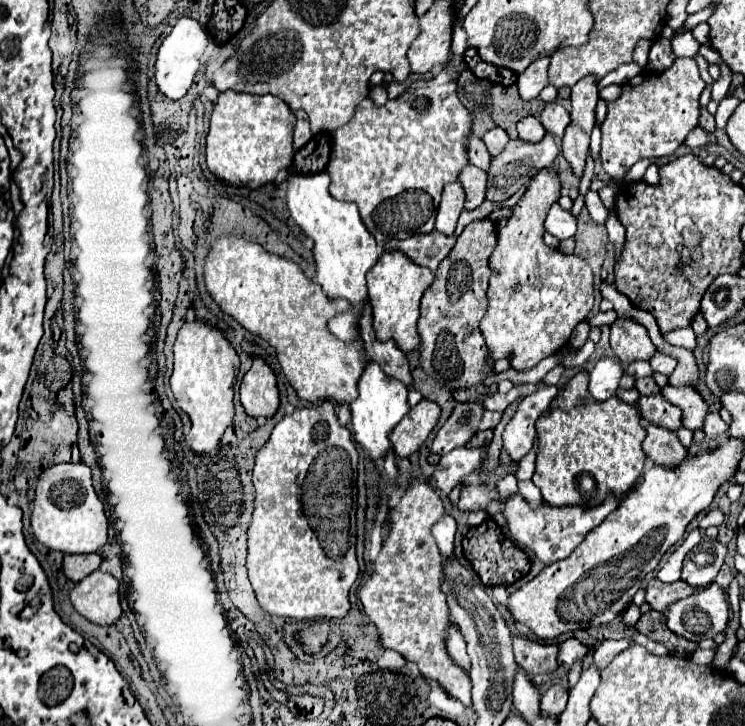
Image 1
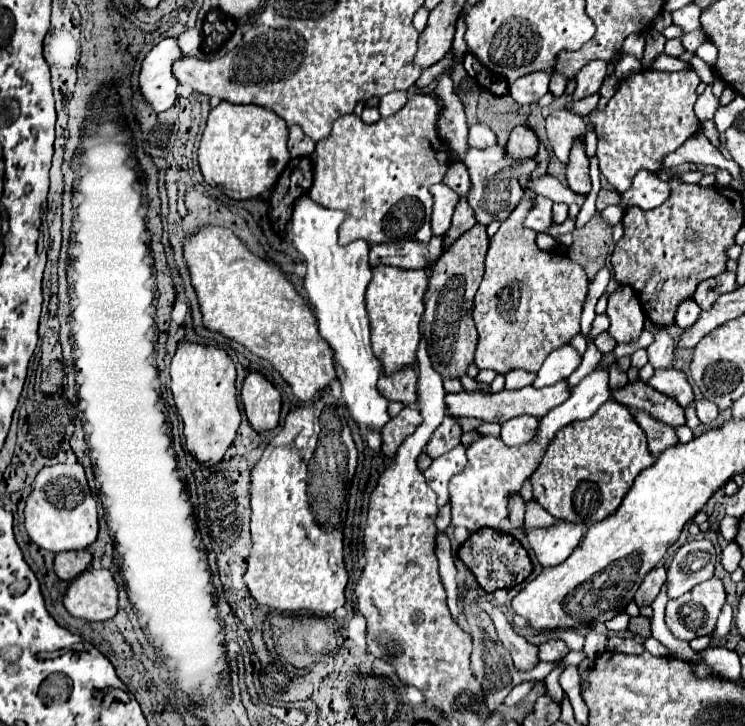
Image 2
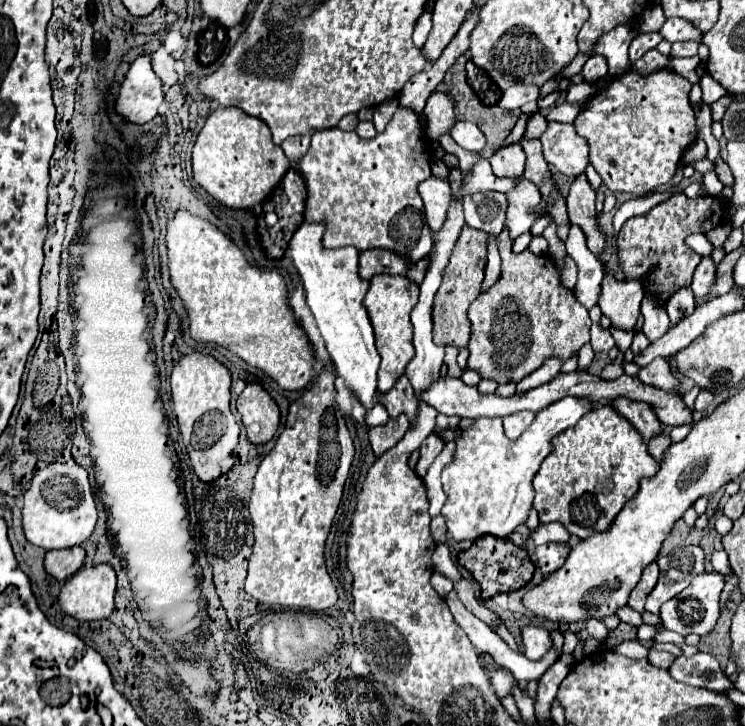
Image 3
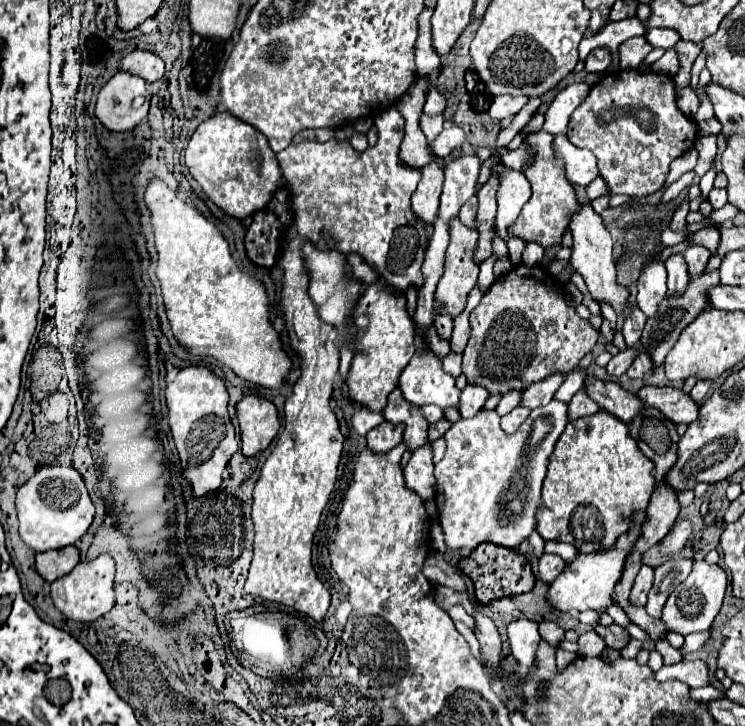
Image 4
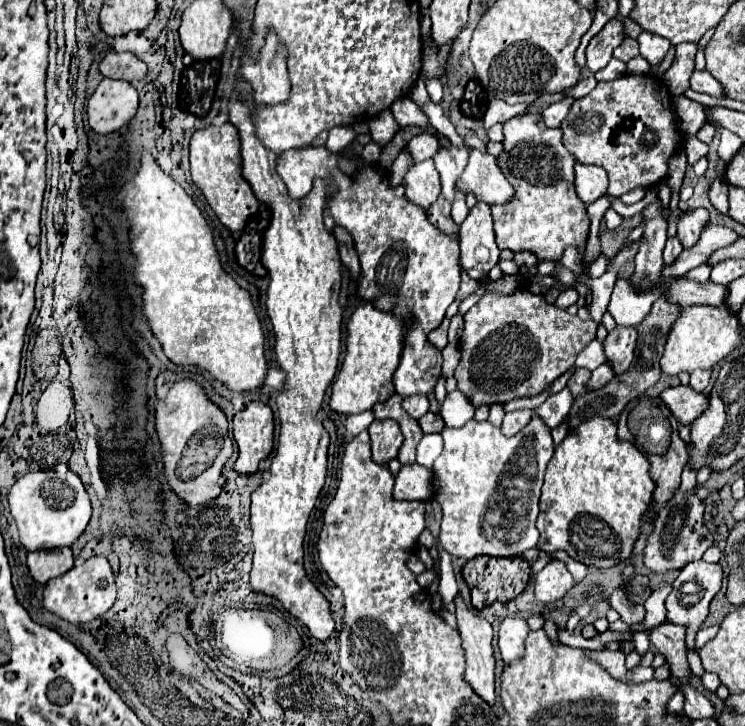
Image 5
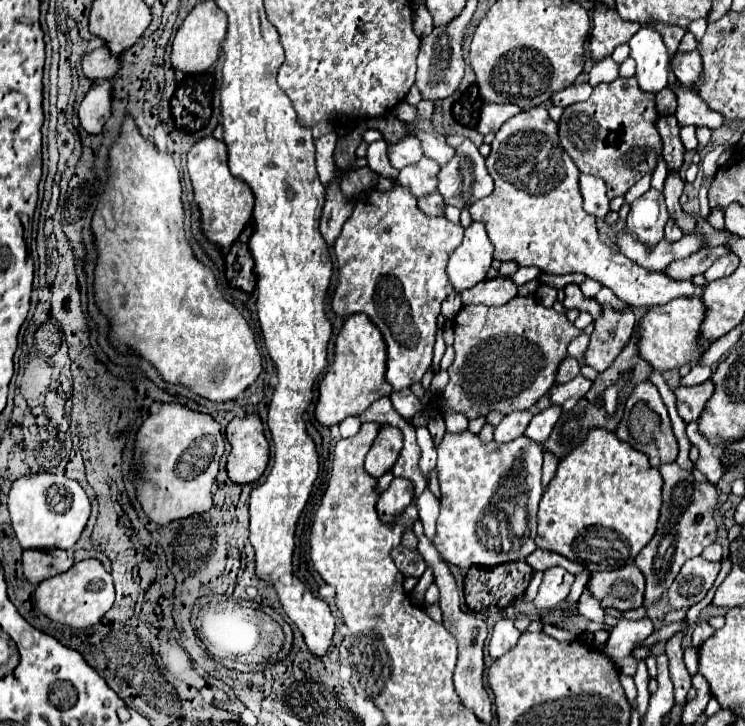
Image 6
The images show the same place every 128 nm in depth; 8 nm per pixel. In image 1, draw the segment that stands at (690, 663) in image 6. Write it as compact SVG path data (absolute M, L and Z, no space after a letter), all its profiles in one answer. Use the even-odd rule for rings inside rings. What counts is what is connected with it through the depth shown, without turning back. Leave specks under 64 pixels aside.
M716 582L666 608L666 626L692 642L714 638L726 624L728 600Z

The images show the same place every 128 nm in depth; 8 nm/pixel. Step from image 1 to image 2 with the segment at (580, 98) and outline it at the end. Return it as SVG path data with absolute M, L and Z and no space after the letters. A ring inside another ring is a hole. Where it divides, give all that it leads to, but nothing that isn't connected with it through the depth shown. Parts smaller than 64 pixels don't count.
M592 60L588 62L578 74L576 74L576 90L574 90L574 100L586 98L590 94L596 94L604 82L608 74L608 64L604 64L604 60ZM576 144L570 152L570 162L566 168L568 188L576 194L588 194L590 192L590 176L588 176L588 158L584 154L584 144Z

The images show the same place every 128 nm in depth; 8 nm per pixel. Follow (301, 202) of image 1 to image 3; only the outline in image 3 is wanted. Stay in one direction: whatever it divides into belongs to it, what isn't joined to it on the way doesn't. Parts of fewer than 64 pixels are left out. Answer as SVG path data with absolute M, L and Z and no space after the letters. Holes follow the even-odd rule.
M304 222L290 240L290 256L300 274L306 302L316 318L320 334L326 342L326 350L336 364L338 376L344 378L348 390L352 390L366 408L374 406L376 398L376 372L380 356L374 346L374 330L368 318L362 298L368 292L370 282L358 276L358 250L352 246L328 250L322 246L322 224Z

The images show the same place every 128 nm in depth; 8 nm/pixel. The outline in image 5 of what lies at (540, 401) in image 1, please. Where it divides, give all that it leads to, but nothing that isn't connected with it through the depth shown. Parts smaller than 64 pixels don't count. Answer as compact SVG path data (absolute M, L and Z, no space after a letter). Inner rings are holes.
M514 410L514 412L508 412L504 416L504 422L502 422L502 432L504 436L516 436L520 430L524 430L524 426L530 422L530 418L534 416L532 410Z

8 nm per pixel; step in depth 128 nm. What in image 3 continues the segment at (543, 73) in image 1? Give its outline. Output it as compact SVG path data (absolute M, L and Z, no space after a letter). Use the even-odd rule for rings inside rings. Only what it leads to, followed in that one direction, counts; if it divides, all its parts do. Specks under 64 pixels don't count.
M514 84L508 90L502 92L502 98L498 102L500 108L504 110L518 110L522 104L530 102L530 100L538 100L540 96L540 88L536 86L526 86L526 84Z

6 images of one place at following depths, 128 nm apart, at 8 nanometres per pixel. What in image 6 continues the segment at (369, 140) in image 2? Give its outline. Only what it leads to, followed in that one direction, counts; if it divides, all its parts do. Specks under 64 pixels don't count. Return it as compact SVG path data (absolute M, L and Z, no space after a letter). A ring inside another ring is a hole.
M382 139L369 144L366 157L368 166L379 176L397 179L399 171L390 166L385 140ZM397 183L391 190L376 192L366 190L366 200L354 200L354 212L342 226L340 236L334 242L336 266L338 266L338 284L330 296L330 310L338 318L348 318L352 314L366 314L386 342L386 380L394 390L410 388L410 384L420 382L424 372L432 362L436 318L440 314L442 300L454 292L450 286L446 264L450 254L458 248L464 236L460 224L452 224L446 218L428 218L420 212L416 198Z

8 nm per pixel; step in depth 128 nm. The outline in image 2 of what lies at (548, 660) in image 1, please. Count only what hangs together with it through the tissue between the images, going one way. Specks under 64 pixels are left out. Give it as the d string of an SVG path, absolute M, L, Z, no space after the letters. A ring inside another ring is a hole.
M478 598L478 604L480 608L484 606L484 610L488 612L488 616L492 618L494 622L494 628L496 628L496 634L498 634L498 640L504 644L504 648L508 648L508 652L512 654L512 660L514 660L514 666L518 670L530 670L538 664L538 646L532 646L528 644L522 636L514 634L510 622L506 620L506 616L502 614L500 608L496 608L494 604L490 604L488 600L484 598Z

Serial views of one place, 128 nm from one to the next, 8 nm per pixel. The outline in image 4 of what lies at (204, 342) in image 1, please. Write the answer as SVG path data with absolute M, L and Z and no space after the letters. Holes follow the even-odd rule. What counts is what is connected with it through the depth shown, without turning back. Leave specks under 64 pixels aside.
M204 366L182 368L174 382L166 386L166 406L170 434L176 444L182 476L190 482L196 498L214 492L222 484L222 470L238 450L234 426L228 414L228 392L224 380Z

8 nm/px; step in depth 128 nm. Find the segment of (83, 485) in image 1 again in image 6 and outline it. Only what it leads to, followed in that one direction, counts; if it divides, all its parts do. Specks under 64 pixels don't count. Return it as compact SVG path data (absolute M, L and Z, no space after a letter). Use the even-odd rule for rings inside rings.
M26 474L20 476L8 494L8 510L12 518L12 528L20 546L26 548L60 548L68 550L80 538L88 516L90 502L86 492L76 480L64 474Z

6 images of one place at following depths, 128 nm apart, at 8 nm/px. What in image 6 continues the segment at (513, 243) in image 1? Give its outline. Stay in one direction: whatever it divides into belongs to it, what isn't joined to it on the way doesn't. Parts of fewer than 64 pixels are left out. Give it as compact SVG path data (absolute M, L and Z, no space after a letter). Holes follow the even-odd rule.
M516 296L498 308L464 306L454 318L456 356L448 368L450 380L436 396L436 408L442 416L460 412L468 420L488 416L494 410L502 414L528 410L552 388L558 364L566 356L566 346L578 334L582 330L566 314L550 312L532 296Z

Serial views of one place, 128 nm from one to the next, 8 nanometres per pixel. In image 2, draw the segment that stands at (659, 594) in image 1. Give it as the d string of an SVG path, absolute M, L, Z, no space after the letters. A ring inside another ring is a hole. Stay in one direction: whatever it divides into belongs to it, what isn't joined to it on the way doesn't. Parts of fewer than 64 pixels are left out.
M658 566L658 568L650 570L650 572L646 574L644 582L640 584L636 596L634 596L634 602L636 602L638 606L650 606L652 600L658 596L658 592L660 592L660 588L662 588L664 582L666 582L666 568Z

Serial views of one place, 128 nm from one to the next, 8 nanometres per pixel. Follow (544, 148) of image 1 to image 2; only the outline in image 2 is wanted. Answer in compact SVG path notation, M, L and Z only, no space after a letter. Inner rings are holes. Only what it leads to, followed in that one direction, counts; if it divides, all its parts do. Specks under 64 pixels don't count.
M492 146L484 150L468 150L468 156L464 156L462 164L468 168L470 176L470 192L468 192L468 204L474 210L476 222L488 226L490 222L504 222L506 216L516 208L516 204L522 200L524 190L520 190L518 176L530 176L530 172L536 168L536 160L528 160L526 164L516 164L506 158L506 152L502 146Z

